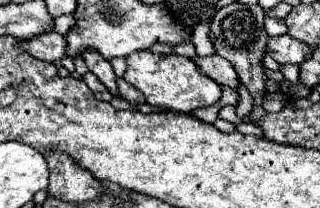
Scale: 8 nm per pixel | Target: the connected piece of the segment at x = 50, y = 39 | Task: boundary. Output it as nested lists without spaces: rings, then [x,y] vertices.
[[[54,31],[32,41],[24,41],[20,47],[28,51],[32,57],[48,63],[58,63],[66,57],[66,39]]]

